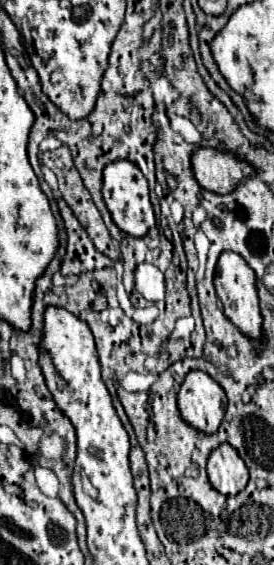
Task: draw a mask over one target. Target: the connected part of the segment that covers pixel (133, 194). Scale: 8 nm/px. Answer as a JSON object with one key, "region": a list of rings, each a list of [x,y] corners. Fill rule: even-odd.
{"region":[[[115,160],[109,162],[103,170],[103,200],[107,204],[107,210],[111,212],[113,222],[129,236],[141,238],[149,232],[149,228],[155,226],[153,206],[149,202],[149,186],[147,178],[139,170],[137,164],[131,160]]]}

